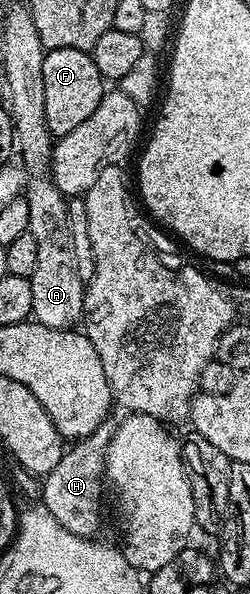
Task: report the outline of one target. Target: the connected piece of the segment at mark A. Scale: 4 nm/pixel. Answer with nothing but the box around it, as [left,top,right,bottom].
[26,176,86,330]

